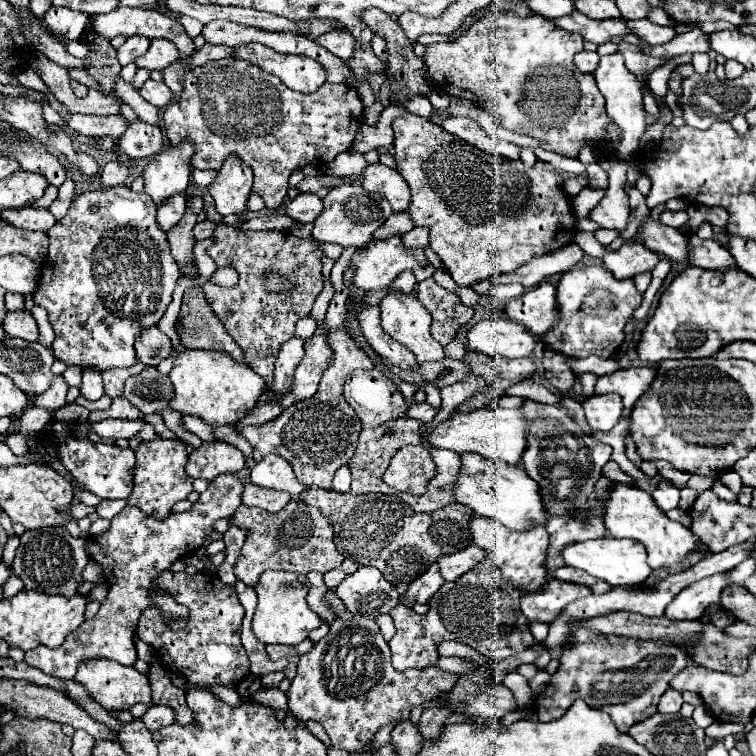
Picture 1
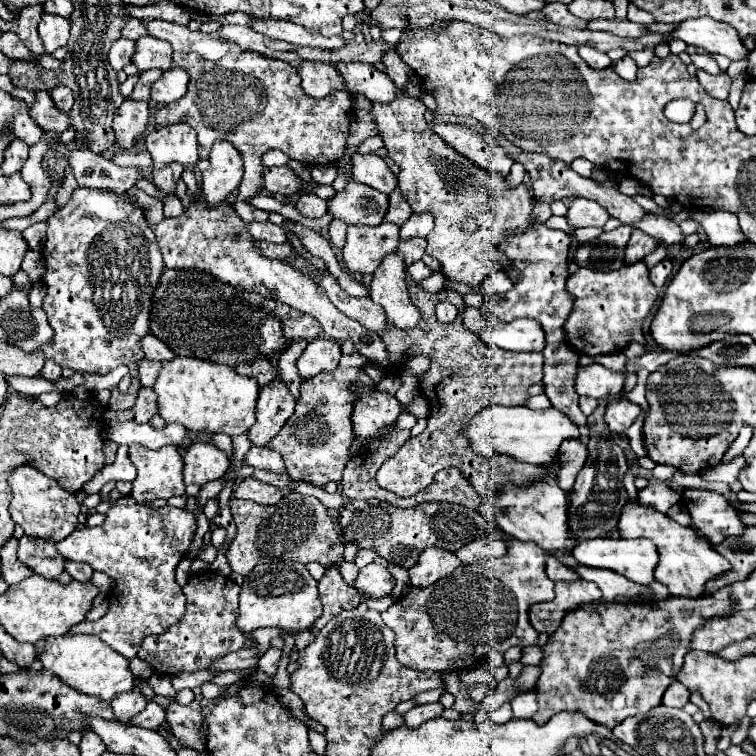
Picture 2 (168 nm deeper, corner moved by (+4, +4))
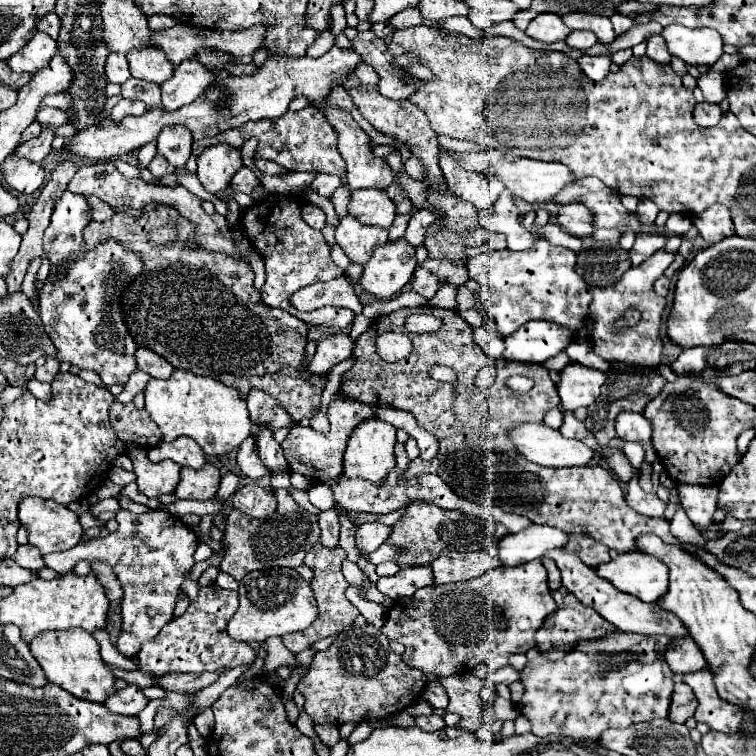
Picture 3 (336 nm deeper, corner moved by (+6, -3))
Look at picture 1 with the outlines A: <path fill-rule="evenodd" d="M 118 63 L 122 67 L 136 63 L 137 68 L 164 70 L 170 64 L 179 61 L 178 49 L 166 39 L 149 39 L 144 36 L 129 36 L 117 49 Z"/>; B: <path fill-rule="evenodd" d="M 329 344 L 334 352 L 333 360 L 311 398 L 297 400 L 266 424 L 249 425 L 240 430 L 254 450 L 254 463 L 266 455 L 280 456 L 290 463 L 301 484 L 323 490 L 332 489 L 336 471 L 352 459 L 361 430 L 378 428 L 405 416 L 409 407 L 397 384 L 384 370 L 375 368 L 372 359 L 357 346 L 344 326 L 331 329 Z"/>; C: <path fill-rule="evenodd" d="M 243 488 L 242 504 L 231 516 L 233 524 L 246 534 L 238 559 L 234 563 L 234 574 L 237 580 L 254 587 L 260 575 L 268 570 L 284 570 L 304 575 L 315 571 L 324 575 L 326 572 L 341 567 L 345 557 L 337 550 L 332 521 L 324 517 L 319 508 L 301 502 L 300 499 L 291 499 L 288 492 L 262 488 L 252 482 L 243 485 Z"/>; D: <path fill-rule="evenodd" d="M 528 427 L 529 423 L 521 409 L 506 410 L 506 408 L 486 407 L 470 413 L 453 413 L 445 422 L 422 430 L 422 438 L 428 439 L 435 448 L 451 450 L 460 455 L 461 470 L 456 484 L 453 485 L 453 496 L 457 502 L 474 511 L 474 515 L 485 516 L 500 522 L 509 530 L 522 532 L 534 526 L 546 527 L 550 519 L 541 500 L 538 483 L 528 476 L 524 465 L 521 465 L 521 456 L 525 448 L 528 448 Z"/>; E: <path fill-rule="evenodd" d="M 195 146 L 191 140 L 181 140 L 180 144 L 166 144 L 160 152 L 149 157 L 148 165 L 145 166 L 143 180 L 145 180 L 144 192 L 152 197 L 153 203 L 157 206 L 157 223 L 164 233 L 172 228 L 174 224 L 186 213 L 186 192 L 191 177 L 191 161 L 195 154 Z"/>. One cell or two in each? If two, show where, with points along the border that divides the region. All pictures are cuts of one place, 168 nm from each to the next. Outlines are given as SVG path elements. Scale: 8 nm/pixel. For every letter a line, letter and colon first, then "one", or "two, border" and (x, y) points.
A: two, border (150, 39), (147, 49), (135, 61)
B: two, border (375, 368), (354, 369), (345, 378), (342, 386), (342, 395), (355, 411), (362, 429)
C: two, border (290, 498), (276, 512), (242, 504)
D: two, border (460, 455), (473, 452), (490, 459), (503, 460), (506, 463), (517, 463), (520, 465)
E: two, border (185, 191), (178, 191), (170, 195), (157, 207)

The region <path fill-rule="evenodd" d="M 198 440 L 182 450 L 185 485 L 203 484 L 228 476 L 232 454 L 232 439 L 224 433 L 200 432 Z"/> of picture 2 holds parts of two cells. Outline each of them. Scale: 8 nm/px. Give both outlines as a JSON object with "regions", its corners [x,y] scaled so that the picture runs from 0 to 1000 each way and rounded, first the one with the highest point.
{"regions":[[[[269,570],[262,574],[262,579],[265,579],[265,582],[283,587],[283,590],[291,593],[291,595],[299,599],[302,607],[306,607],[307,601],[306,577],[302,577],[300,574],[296,573],[274,573]]],[[[265,581],[245,591],[241,602],[245,642],[267,644],[272,638],[299,632],[307,612],[296,597]]]]}

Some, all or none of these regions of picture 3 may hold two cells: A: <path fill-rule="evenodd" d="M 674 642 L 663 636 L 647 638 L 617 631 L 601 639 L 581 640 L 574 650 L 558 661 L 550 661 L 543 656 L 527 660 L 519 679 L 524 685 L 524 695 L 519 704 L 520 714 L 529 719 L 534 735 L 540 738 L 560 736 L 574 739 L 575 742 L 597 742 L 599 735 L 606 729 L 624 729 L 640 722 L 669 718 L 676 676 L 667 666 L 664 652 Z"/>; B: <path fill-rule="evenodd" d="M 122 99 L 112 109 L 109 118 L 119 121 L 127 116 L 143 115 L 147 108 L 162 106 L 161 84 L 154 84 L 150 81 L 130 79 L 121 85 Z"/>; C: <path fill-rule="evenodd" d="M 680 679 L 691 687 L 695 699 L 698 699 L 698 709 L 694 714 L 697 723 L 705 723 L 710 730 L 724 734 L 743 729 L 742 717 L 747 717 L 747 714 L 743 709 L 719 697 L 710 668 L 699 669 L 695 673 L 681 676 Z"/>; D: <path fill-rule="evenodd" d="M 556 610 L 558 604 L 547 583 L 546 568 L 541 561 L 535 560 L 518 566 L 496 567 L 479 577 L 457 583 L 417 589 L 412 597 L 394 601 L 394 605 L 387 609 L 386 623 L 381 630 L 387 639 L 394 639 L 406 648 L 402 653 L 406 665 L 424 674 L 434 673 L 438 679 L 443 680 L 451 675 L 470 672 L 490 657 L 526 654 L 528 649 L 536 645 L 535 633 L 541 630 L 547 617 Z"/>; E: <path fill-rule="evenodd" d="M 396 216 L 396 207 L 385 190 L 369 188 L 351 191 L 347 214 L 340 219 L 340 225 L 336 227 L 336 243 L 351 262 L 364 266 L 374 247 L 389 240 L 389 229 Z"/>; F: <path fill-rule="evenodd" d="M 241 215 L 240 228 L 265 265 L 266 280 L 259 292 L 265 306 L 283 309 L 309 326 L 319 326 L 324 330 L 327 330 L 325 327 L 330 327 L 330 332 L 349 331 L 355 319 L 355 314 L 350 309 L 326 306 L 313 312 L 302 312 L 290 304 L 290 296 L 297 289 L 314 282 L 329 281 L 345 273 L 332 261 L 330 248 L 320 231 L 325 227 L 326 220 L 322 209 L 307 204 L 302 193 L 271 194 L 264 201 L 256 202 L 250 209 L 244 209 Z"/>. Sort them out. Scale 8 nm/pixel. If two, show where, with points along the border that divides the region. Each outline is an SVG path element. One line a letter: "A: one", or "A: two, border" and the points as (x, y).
A: one
B: two, border (122, 98), (140, 100), (147, 107)
C: one
D: one
E: two, border (347, 214), (349, 213), (363, 224), (382, 226), (388, 230)
F: two, border (307, 204), (300, 210), (301, 218), (319, 231)

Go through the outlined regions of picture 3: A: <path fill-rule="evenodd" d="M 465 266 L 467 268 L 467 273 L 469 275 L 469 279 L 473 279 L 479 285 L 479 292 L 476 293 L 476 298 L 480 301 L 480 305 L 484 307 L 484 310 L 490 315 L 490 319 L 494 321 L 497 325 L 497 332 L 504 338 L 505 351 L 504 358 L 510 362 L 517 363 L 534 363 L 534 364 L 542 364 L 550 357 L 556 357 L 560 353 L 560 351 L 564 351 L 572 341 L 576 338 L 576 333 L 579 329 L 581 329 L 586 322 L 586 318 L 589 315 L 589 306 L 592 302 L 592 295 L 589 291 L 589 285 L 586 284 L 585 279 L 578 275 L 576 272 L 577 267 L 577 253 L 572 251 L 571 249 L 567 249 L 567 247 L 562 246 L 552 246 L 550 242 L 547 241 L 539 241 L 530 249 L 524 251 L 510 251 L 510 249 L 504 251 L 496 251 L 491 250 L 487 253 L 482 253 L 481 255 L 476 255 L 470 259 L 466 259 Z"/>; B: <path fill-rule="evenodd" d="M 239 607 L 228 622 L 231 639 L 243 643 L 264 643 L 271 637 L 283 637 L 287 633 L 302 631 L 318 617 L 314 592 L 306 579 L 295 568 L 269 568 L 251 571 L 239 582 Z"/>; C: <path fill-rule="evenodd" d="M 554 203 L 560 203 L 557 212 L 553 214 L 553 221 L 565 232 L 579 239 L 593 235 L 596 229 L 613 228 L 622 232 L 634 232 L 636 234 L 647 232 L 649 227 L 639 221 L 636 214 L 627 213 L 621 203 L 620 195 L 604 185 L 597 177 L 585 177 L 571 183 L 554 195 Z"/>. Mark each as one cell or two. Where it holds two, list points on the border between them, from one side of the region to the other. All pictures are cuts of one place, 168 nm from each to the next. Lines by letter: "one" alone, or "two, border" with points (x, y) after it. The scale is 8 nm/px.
A: two, border (576, 332), (569, 326), (558, 322), (533, 319), (524, 322), (504, 338)
B: one
C: two, border (561, 205), (573, 202), (580, 203), (589, 212), (595, 229)

